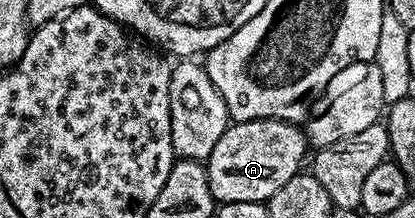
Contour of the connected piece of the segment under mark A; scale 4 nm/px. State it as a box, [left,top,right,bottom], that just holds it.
[205,117,307,202]

